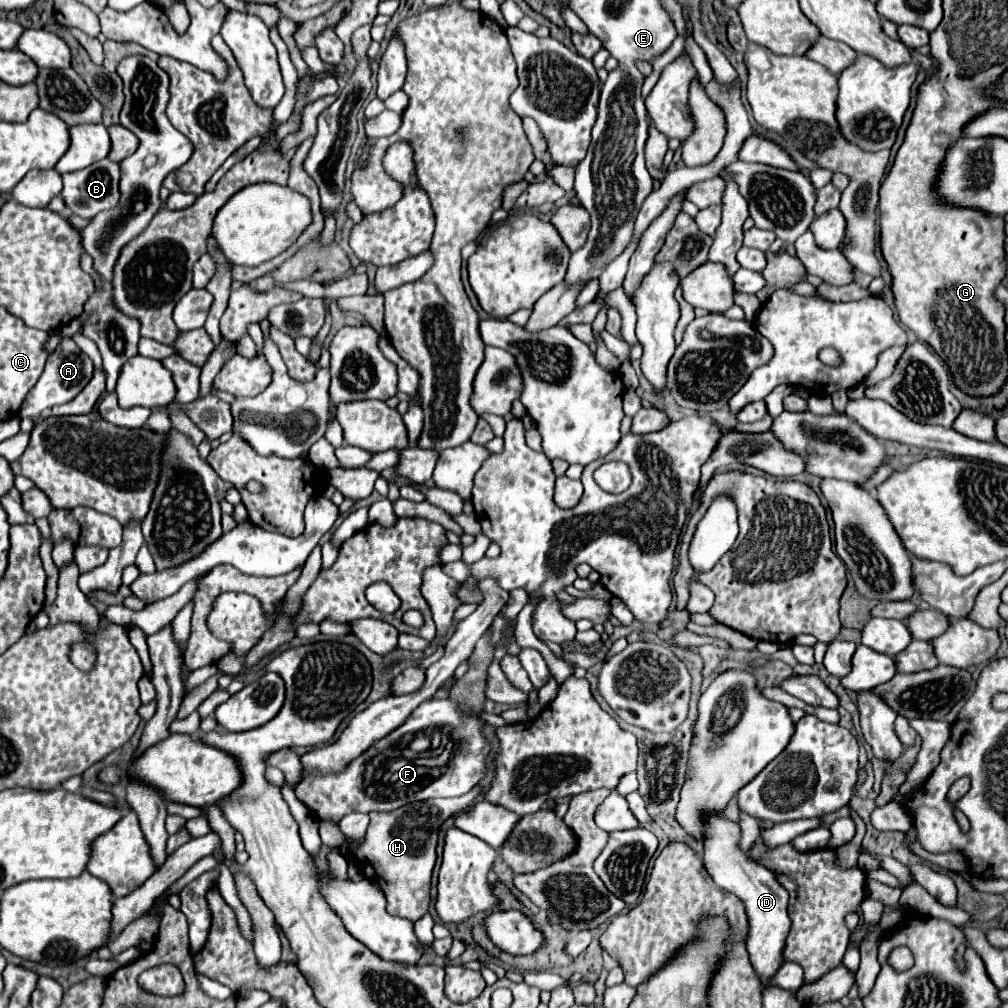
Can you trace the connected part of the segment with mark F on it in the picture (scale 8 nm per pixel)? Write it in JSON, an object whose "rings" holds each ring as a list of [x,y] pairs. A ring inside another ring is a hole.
{"rings":[[[426,700],[424,704],[420,704],[410,716],[408,720],[398,726],[396,730],[392,730],[388,736],[384,736],[382,740],[378,740],[376,744],[372,744],[364,754],[360,754],[356,760],[352,760],[342,772],[338,774],[324,774],[324,776],[306,776],[302,778],[302,782],[294,788],[298,800],[302,800],[318,818],[328,818],[338,822],[342,816],[350,814],[350,812],[390,812],[396,810],[404,804],[416,802],[416,800],[428,800],[428,798],[454,798],[454,796],[462,796],[468,790],[472,790],[472,786],[476,786],[476,782],[482,778],[484,774],[484,764],[490,752],[490,744],[488,740],[480,734],[480,718],[478,716],[470,716],[470,714],[462,714],[456,710],[456,706],[450,700]],[[424,736],[428,740],[426,748],[414,746],[416,738]]]}

